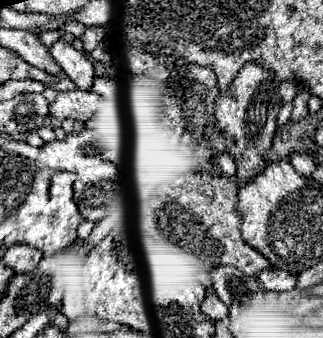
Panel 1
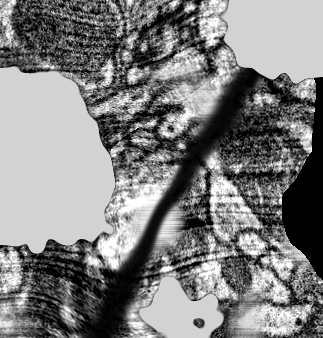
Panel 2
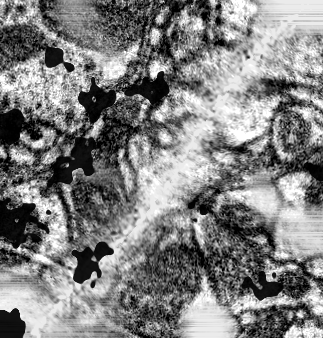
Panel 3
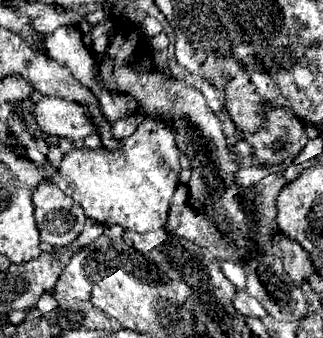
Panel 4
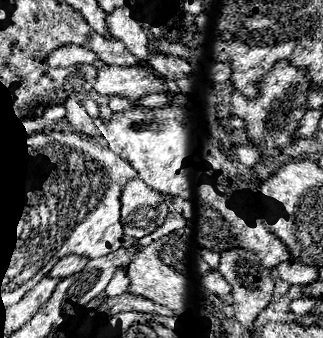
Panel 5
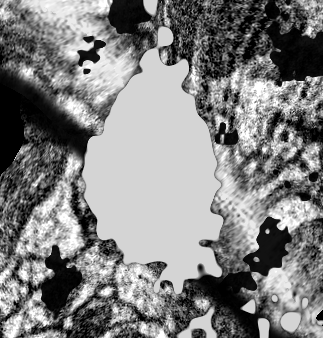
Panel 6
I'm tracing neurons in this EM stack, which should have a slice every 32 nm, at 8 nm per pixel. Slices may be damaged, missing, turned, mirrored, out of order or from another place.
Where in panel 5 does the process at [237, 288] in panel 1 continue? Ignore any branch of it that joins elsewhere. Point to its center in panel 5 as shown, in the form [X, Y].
[252, 289]

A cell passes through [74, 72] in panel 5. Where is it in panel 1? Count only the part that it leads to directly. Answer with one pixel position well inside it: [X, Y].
[23, 114]

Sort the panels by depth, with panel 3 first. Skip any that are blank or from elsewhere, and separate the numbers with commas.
3, 2, 6, 4, 5, 1

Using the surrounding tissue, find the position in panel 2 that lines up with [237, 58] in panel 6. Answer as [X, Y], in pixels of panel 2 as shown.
[59, 61]

